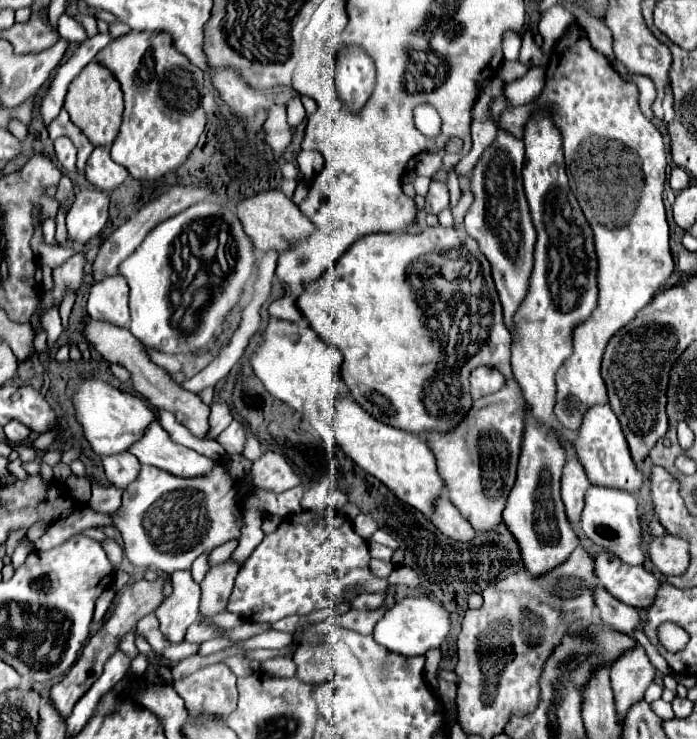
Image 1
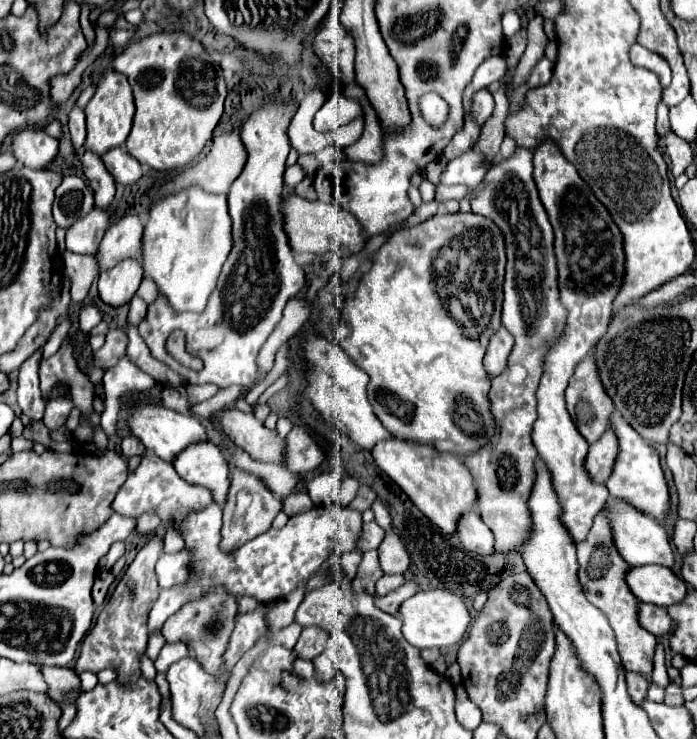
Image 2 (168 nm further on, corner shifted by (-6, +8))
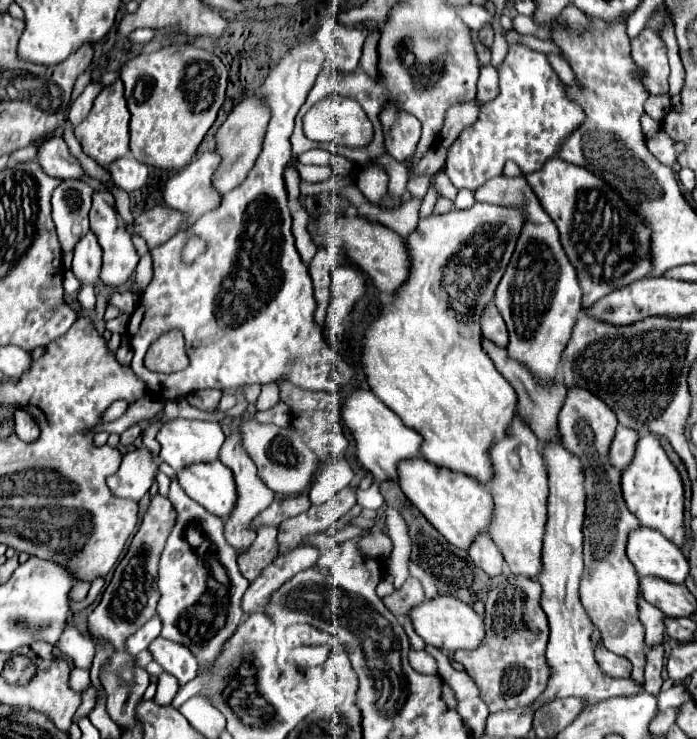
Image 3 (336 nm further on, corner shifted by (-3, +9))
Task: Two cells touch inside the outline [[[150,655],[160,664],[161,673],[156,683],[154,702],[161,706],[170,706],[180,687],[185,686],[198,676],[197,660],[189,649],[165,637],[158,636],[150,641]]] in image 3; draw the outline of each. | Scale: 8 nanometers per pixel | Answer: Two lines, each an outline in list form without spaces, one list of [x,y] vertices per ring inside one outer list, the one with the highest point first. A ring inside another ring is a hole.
[[[159,635],[156,640],[150,641],[148,650],[153,661],[160,664],[161,671],[178,680],[178,686],[185,686],[198,676],[197,660],[184,645]]]
[[[161,671],[160,675],[158,675],[156,693],[153,700],[158,705],[170,706],[179,690],[178,680],[175,677],[171,677],[167,672]]]

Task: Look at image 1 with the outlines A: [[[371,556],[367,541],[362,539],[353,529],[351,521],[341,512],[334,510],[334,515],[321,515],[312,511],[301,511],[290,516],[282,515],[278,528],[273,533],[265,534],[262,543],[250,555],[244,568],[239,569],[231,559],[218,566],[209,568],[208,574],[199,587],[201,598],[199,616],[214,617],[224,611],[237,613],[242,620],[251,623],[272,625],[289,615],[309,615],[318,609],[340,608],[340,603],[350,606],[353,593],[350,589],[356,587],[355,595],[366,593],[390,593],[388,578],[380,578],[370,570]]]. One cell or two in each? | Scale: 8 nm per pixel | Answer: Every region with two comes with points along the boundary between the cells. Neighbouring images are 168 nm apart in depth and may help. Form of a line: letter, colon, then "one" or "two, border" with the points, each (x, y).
A: two, border (239, 569), (235, 574), (231, 593), (225, 604), (225, 610)

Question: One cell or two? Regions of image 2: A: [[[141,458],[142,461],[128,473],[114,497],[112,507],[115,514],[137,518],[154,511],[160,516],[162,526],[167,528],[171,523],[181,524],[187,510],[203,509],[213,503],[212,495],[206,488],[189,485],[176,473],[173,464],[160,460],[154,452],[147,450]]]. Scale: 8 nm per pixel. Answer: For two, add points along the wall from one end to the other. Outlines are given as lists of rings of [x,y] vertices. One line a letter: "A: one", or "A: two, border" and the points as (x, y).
A: one

